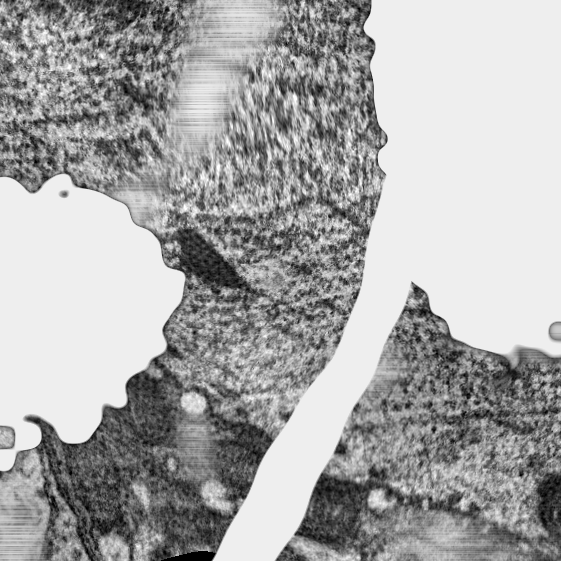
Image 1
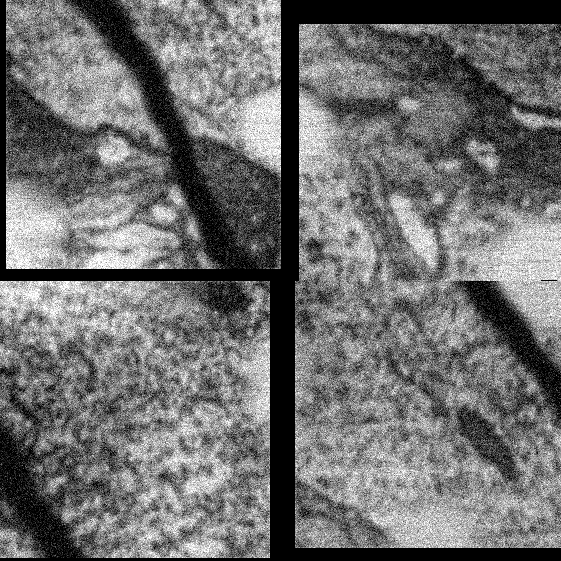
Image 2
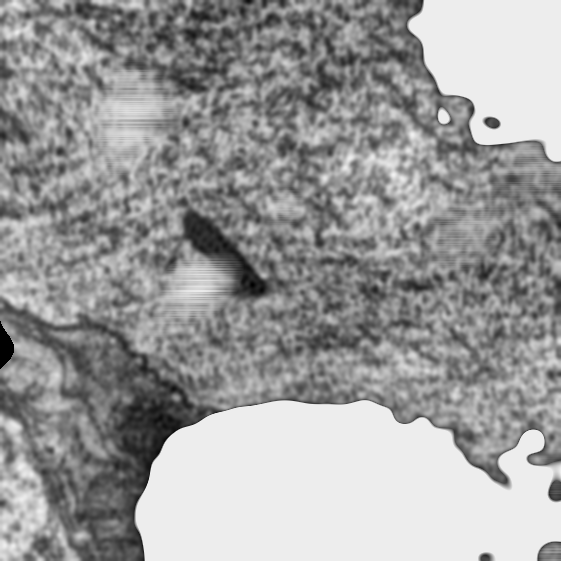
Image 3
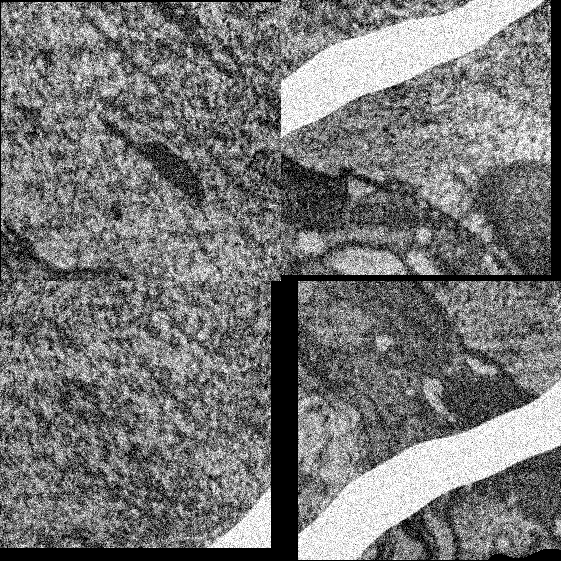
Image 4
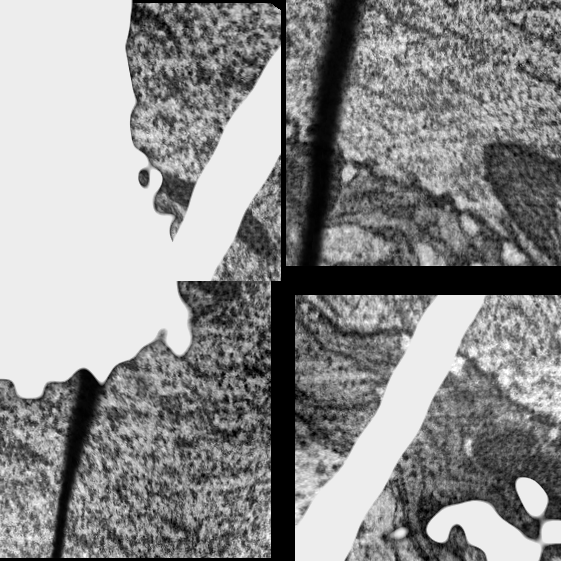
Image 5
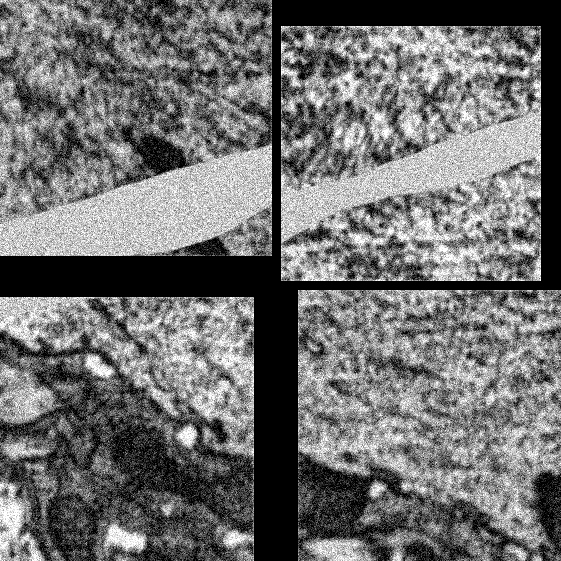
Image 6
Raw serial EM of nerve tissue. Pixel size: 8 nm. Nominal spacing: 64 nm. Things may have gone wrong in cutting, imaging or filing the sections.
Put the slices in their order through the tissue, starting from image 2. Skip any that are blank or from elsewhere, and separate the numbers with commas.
2, 4, 5, 6, 1, 3

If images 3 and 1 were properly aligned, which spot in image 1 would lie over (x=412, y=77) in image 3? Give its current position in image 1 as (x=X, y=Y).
(x=364, y=49)

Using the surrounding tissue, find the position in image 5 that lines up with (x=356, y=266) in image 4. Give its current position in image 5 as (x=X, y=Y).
(x=346, y=251)

